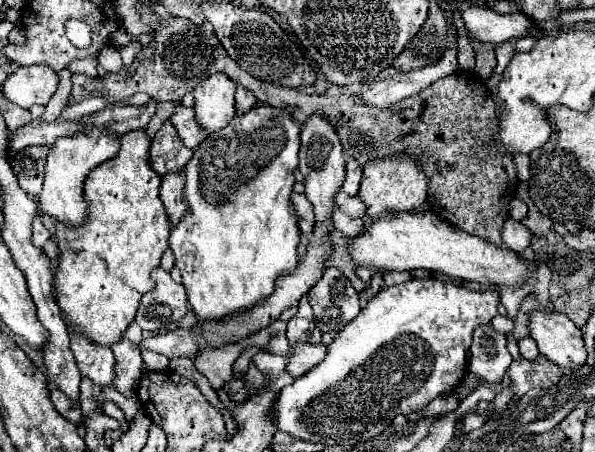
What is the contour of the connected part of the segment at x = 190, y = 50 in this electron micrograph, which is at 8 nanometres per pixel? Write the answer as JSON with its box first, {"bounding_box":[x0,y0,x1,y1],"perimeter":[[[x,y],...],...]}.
{"bounding_box":[71,16,239,106],"perimeter":[[[161,16],[159,20],[161,22],[153,34],[151,44],[145,46],[145,58],[141,50],[141,54],[129,68],[121,68],[119,72],[107,74],[105,78],[87,78],[83,74],[75,74],[71,78],[71,104],[79,104],[81,100],[97,96],[99,92],[105,94],[109,106],[113,106],[115,102],[119,104],[135,92],[145,92],[151,98],[157,98],[157,102],[179,102],[209,74],[223,72],[227,76],[239,76],[239,64],[235,64],[229,54],[225,54],[225,48],[221,46],[221,42],[217,42],[217,36],[213,34],[213,26],[209,26],[209,22],[195,24],[187,18],[177,16]]]}

